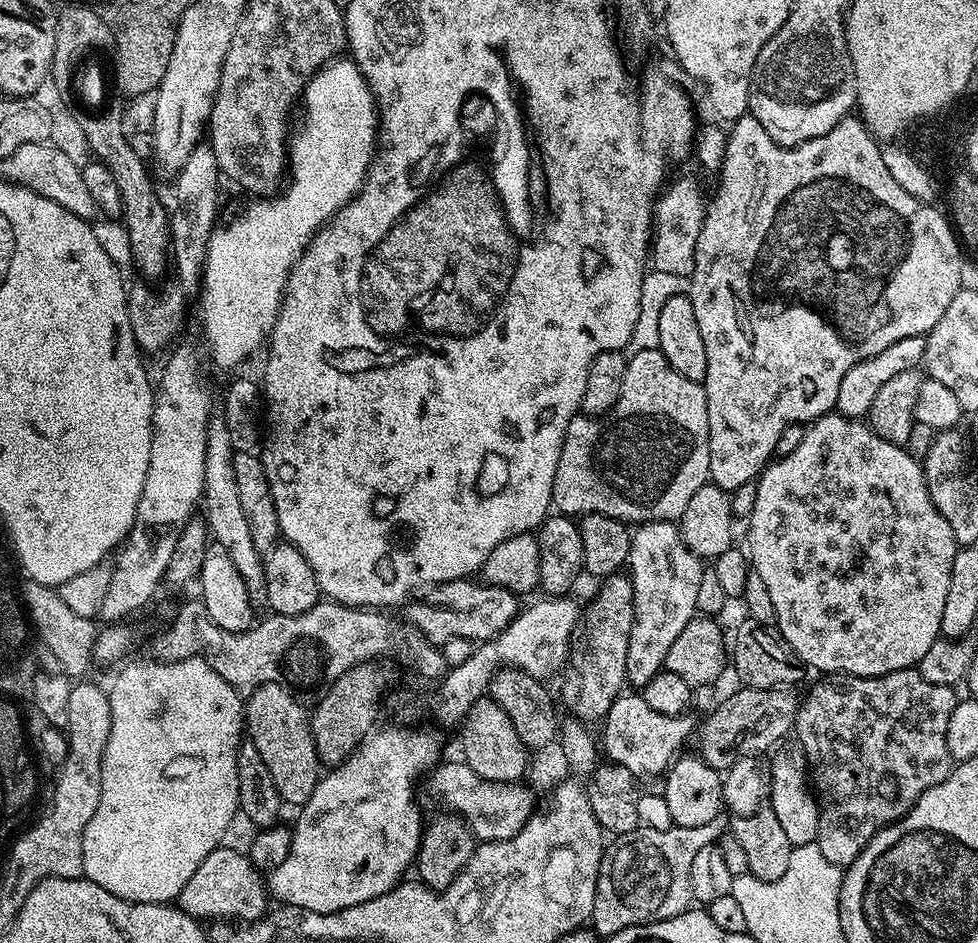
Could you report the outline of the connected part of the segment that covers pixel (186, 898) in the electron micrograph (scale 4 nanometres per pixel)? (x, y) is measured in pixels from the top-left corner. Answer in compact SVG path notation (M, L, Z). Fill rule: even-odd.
M229 846L213 850L194 870L190 882L182 886L178 897L178 906L187 916L195 916L197 921L224 920L233 916L240 922L255 922L265 915L270 908L270 893L265 877L256 869L243 851L235 852Z

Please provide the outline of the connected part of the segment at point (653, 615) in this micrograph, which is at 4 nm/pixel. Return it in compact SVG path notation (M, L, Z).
M650 520L641 524L632 532L630 554L627 567L632 568L630 579L633 586L633 625L630 628L629 649L626 655L627 683L633 684L633 689L642 690L654 674L662 671L666 662L666 653L674 643L674 638L686 630L686 626L697 615L696 599L698 586L702 582L702 574L706 570L701 557L693 554L684 545L684 537L680 535L679 527L671 520Z

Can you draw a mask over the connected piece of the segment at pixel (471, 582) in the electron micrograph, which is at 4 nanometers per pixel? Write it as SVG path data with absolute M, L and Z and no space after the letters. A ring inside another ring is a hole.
M465 578L451 580L427 589L423 595L416 598L421 598L421 600L413 599L403 609L405 610L403 619L418 630L422 630L424 637L437 646L443 646L455 636L473 642L494 639L500 632L506 631L517 613L521 611L522 604L516 601L519 599L515 592L506 590L497 584L487 582L475 584L476 582L475 579Z

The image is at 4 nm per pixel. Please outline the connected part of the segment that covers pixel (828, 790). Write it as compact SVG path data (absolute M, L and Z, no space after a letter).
M903 668L894 670L885 676L846 676L843 674L833 675L831 678L824 678L821 684L816 684L800 700L800 708L796 711L796 726L794 736L797 736L798 746L808 759L808 770L810 783L815 789L814 795L820 805L820 821L816 831L814 843L818 850L826 857L826 862L834 862L845 869L862 854L862 850L868 845L868 840L878 834L880 828L893 824L896 820L902 819L907 812L918 802L918 798L938 782L948 779L952 773L954 761L950 754L950 746L946 746L946 726L950 726L950 714L954 714L954 706L958 699L957 689L953 686L938 686L934 682L926 682L922 674L916 668Z

